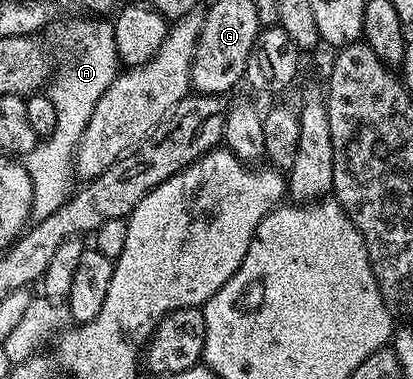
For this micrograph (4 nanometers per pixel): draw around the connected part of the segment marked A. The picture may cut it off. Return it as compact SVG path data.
M66 18L53 28L56 52L52 56L56 67L48 81L48 95L52 106L56 106L56 130L39 139L38 145L24 157L28 176L32 178L30 215L35 221L56 214L70 199L76 184L74 155L78 143L92 119L92 110L96 110L96 102L104 98L104 90L112 86L120 71L114 25L109 19Z

